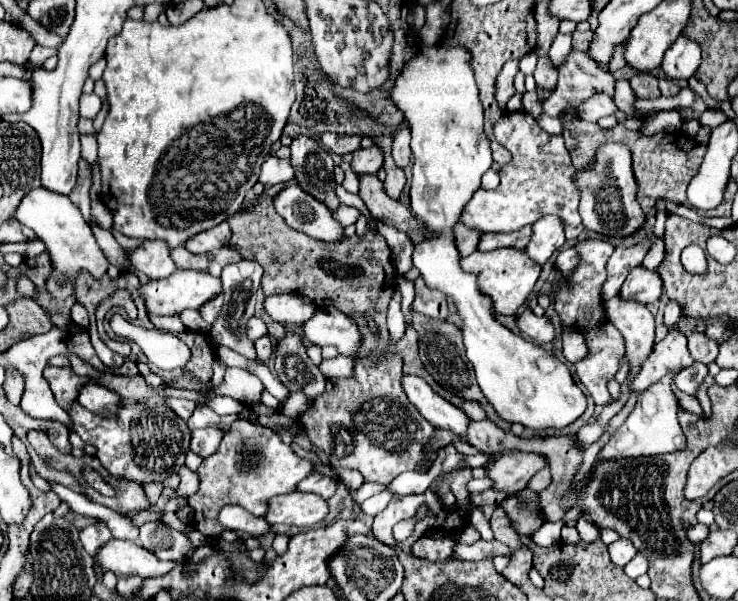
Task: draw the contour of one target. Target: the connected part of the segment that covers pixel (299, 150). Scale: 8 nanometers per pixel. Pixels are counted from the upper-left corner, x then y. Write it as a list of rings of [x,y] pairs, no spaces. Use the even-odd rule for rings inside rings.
[[[311,136],[295,138],[291,144],[291,164],[301,190],[323,202],[335,214],[341,202],[335,194],[333,160],[323,144]]]

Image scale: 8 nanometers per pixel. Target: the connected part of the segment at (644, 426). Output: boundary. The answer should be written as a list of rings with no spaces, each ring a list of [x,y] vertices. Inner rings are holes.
[[[661,380],[661,384],[653,384],[641,392],[633,412],[629,414],[627,422],[615,432],[609,444],[601,450],[599,458],[631,458],[631,456],[653,456],[653,454],[667,454],[675,450],[683,450],[687,440],[677,422],[677,408],[679,402],[671,392],[671,380]]]

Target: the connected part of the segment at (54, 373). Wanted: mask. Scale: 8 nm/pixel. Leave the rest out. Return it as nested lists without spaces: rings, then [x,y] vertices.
[[[47,366],[43,378],[49,382],[57,404],[65,410],[69,408],[69,404],[77,400],[77,388],[85,384],[85,380],[91,380],[87,376],[77,376],[71,368],[57,368],[57,366]]]

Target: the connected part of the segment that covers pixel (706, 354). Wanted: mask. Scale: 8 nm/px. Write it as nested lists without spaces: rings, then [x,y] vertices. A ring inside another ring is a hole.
[[[681,312],[681,318],[679,318],[679,330],[687,336],[689,340],[689,352],[693,356],[693,360],[697,362],[703,362],[703,364],[709,364],[709,362],[715,362],[717,354],[719,354],[719,344],[711,338],[707,338],[705,334],[699,334],[693,330],[693,324],[689,322],[689,316],[685,312]]]

